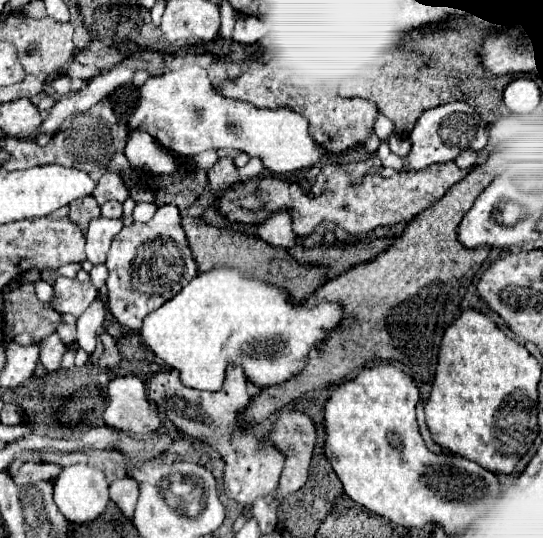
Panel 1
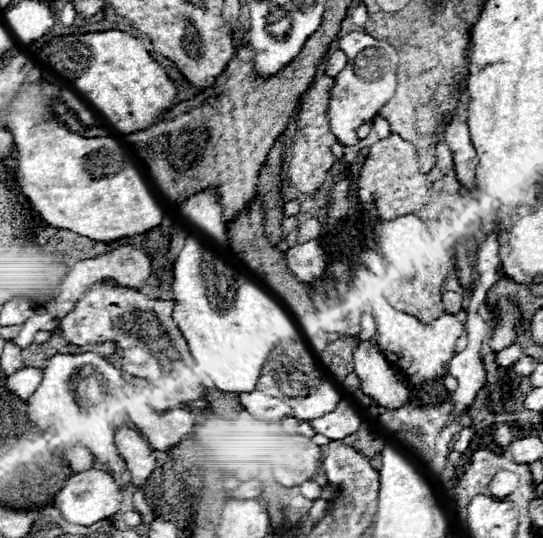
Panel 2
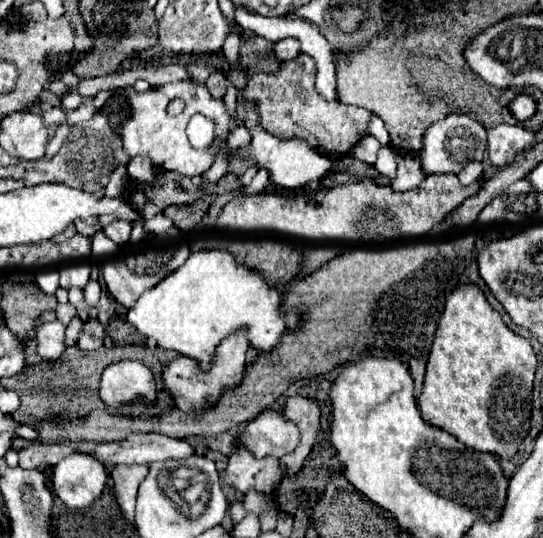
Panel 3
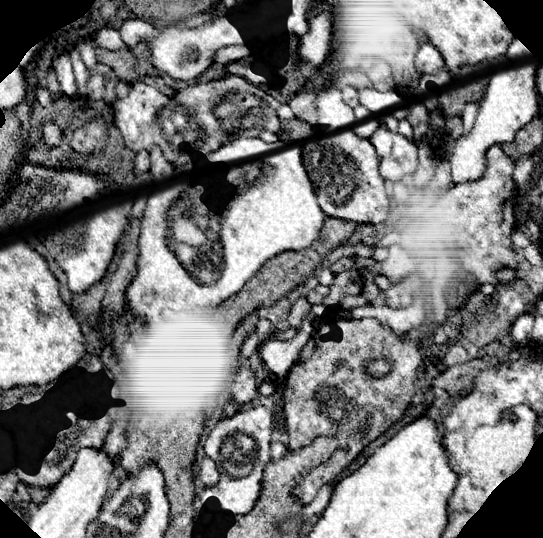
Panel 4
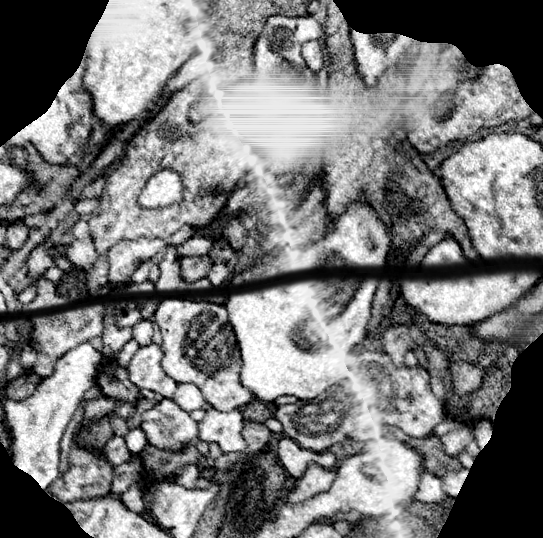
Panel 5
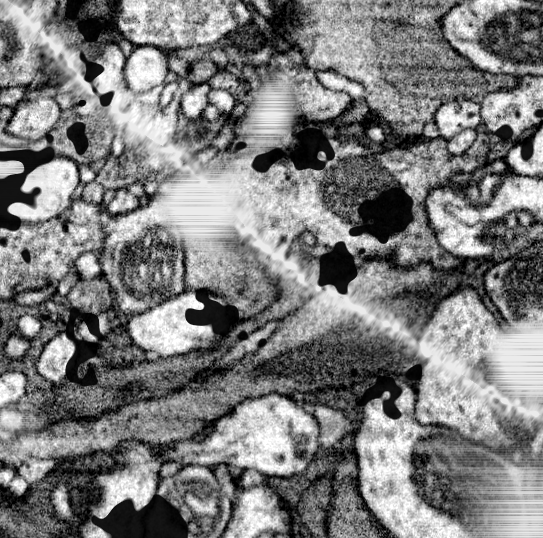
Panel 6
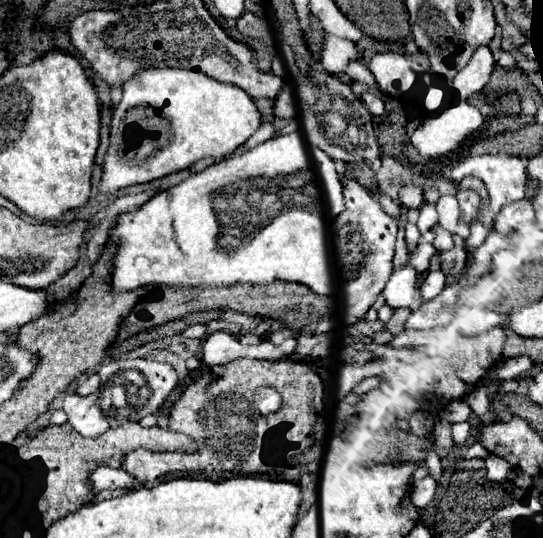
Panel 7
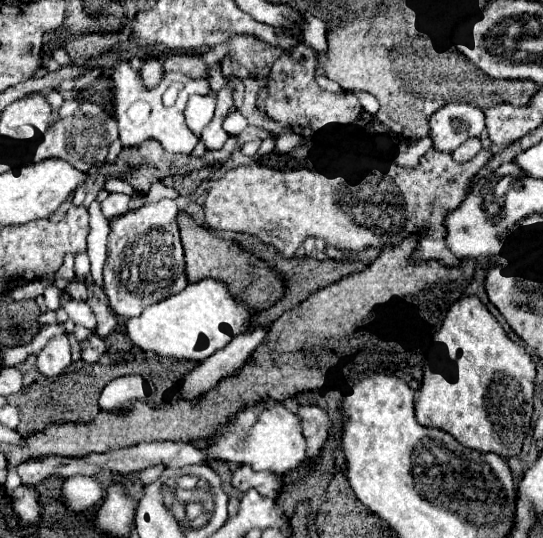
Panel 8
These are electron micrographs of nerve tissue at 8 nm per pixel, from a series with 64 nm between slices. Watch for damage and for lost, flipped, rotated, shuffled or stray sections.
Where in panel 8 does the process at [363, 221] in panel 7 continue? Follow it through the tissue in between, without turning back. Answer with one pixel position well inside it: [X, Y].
[145, 264]

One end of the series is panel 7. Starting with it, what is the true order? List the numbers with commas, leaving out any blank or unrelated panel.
7, 4, 5, 2, 1, 3, 8, 6

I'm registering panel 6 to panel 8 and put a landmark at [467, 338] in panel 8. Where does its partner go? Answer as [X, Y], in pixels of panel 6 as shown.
[461, 336]

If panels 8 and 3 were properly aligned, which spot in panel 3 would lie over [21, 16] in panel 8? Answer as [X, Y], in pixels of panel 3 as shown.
[23, 27]

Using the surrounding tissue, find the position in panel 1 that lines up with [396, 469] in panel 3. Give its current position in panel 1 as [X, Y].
[398, 480]

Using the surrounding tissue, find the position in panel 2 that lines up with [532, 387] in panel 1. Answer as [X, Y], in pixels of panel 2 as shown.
[99, 42]

